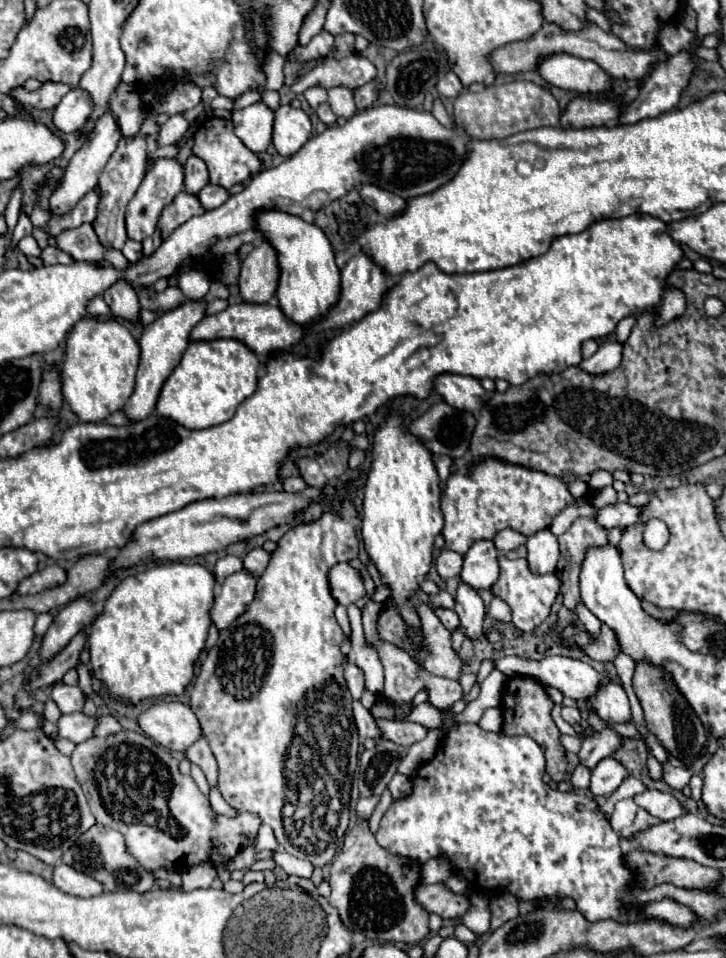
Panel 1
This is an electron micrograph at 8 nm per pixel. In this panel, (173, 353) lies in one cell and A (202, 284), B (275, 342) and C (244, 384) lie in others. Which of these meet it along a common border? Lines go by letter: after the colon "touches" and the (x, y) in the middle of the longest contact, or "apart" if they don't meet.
A: touches (195, 300)
B: touches (192, 328)
C: touches (169, 375)

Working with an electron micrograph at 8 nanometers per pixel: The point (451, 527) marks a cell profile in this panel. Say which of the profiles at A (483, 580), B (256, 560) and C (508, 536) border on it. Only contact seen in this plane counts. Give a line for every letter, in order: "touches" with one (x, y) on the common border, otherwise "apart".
A: touches (476, 541)
B: apart
C: touches (510, 529)

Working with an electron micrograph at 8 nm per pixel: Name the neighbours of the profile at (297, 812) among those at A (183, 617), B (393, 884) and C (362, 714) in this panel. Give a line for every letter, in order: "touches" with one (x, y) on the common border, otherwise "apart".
A: touches (191, 683)
B: touches (337, 849)
C: touches (354, 721)

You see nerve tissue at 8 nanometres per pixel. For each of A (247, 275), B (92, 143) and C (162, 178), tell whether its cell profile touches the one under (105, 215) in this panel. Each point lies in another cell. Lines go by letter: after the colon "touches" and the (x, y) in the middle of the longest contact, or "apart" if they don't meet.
A: apart
B: touches (108, 160)
C: touches (129, 201)

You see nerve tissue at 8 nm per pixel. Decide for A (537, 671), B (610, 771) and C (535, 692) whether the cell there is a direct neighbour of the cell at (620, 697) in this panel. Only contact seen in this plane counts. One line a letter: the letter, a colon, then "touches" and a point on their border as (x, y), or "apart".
A: touches (595, 691)
B: apart
C: apart

